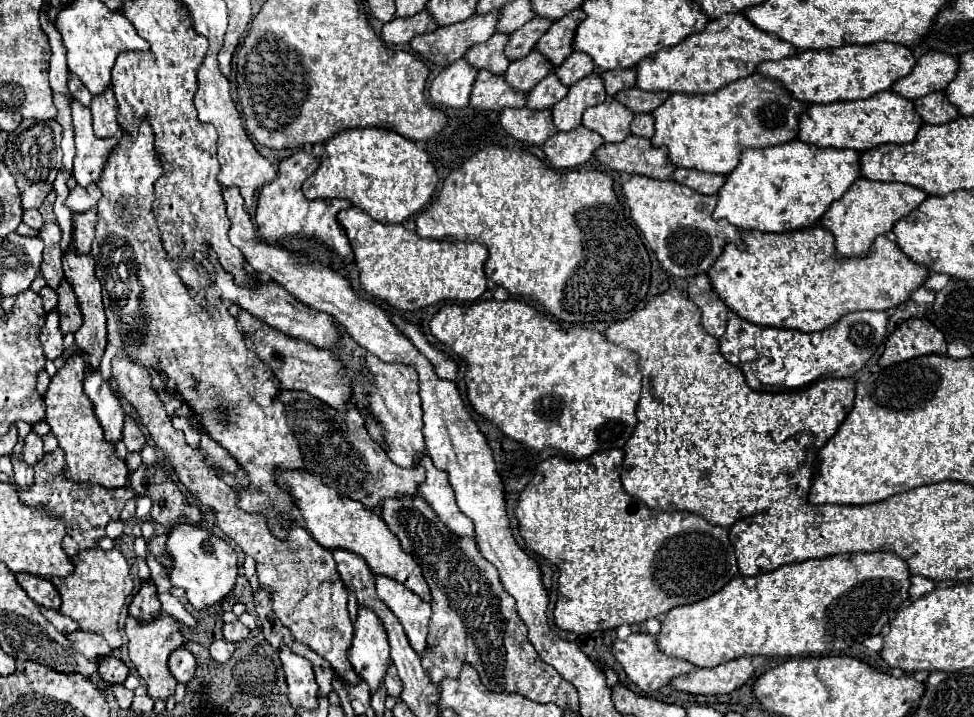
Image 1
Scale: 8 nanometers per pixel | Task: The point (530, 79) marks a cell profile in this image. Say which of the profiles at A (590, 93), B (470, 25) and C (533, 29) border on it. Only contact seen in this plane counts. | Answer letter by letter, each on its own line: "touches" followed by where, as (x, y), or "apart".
A: apart
B: apart
C: touches (522, 57)

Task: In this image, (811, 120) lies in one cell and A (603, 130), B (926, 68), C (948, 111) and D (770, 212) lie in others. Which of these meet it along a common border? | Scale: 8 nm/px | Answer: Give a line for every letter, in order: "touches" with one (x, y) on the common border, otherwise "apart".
A: apart
B: touches (901, 95)
C: touches (917, 113)
D: touches (827, 147)

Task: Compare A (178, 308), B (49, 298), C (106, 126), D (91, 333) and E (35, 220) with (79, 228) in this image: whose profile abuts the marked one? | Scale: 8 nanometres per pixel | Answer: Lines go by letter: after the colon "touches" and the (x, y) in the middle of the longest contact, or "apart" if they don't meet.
A: touches (94, 230)
B: apart
C: apart
D: touches (77, 251)
E: apart

